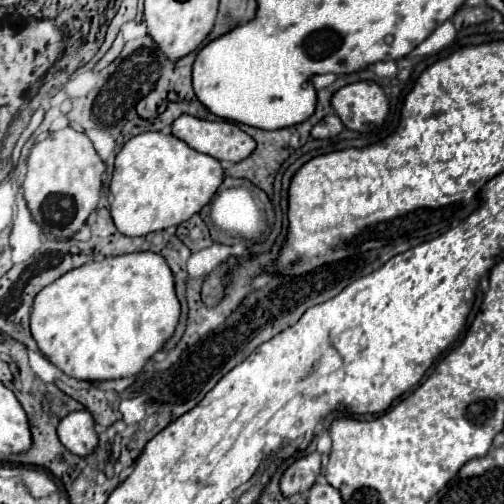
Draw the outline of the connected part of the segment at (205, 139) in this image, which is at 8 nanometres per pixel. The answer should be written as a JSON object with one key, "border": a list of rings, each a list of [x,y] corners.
{"border":[[[182,114],[172,124],[172,134],[196,152],[226,162],[240,162],[256,148],[256,142],[246,132],[242,132],[234,122],[226,120],[210,122]]]}

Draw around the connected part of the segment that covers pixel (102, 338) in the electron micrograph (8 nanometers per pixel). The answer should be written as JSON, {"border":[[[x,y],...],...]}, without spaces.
{"border":[[[136,252],[108,256],[102,262],[90,262],[48,284],[36,298],[30,314],[30,330],[40,352],[64,374],[78,380],[114,380],[136,376],[146,362],[174,334],[180,318],[180,302],[174,290],[174,278],[164,258],[154,252]]]}

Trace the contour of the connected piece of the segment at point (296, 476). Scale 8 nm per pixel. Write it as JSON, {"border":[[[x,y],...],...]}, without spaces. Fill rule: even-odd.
{"border":[[[312,452],[300,460],[296,460],[292,466],[288,466],[288,470],[282,474],[280,480],[280,492],[284,498],[292,496],[292,494],[302,494],[308,492],[312,488],[312,484],[316,482],[316,476],[320,474],[320,454]]]}

